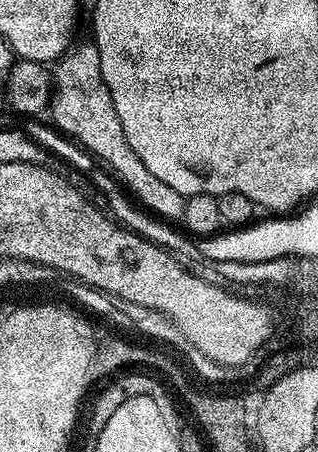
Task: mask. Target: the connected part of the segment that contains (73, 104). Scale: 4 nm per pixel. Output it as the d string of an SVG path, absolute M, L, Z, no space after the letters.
M78 41L57 59L52 67L53 96L51 99L52 125L62 134L71 138L98 163L106 162L118 183L149 214L161 220L179 220L183 216L186 195L175 192L159 176L154 176L147 169L147 164L135 156L129 149L127 136L123 136L123 124L119 124L119 112L115 112L115 104L111 100L111 92L103 80L103 72L99 68L99 52L92 41Z

